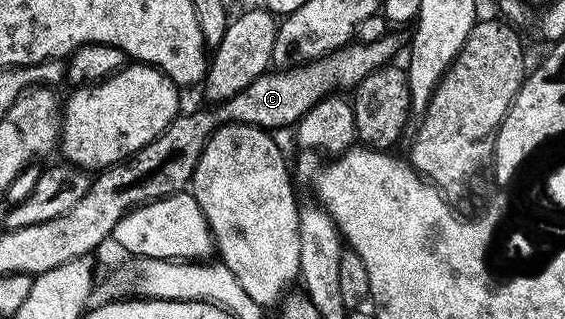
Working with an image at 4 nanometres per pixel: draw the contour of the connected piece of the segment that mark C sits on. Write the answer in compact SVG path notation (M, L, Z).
M382 37L368 43L356 41L310 62L264 71L248 87L230 99L209 106L204 116L214 131L230 123L248 124L269 131L288 126L291 128L323 99L324 94L331 92L328 90L337 83L347 89L358 86L364 77L391 62L397 49L398 43L392 37Z

